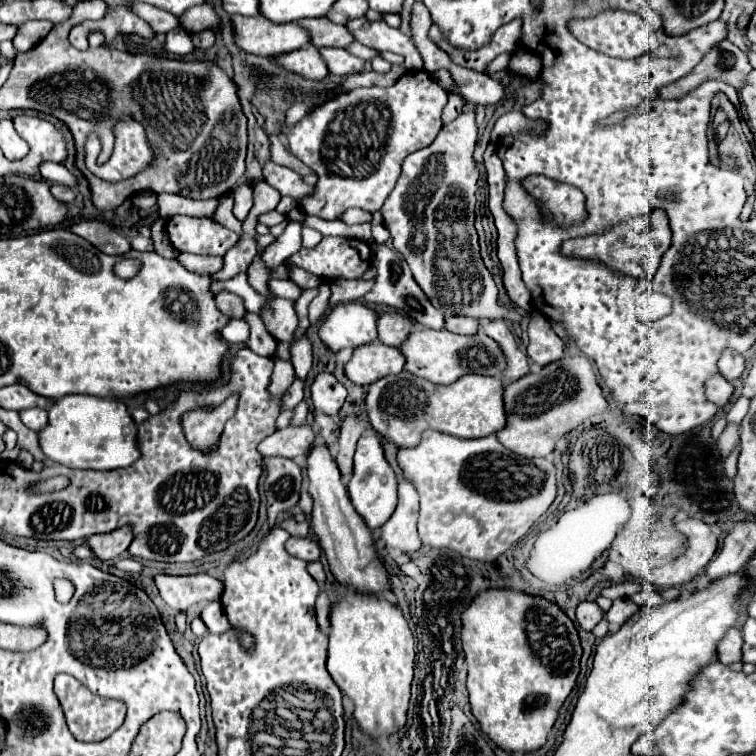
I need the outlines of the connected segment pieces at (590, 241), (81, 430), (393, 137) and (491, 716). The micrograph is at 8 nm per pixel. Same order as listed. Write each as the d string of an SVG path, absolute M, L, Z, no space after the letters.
M657 208L649 216L623 220L607 228L607 232L565 240L561 252L565 252L567 256L577 256L577 258L597 258L599 262L611 266L613 270L629 274L633 278L643 278L643 276L651 278L669 244L671 244L671 230L669 230L667 214Z
M69 394L51 404L49 422L43 430L39 430L39 446L49 460L67 468L113 470L131 466L139 458L135 436L137 424L121 400Z
M421 70L403 74L389 88L355 88L351 92L337 94L327 102L323 102L321 106L317 106L313 112L309 112L293 126L283 122L281 134L285 136L287 150L317 174L317 184L313 194L299 200L303 212L325 220L339 220L341 214L353 206L375 212L379 202L381 208L401 174L403 160L411 152L429 146L443 128L441 110L445 104L447 104L447 92L439 84L435 84L429 72Z
M485 590L461 614L463 652L469 668L467 690L471 698L471 712L481 730L507 754L535 752L547 744L563 702L571 694L579 676L581 644L573 622L559 606L513 590Z

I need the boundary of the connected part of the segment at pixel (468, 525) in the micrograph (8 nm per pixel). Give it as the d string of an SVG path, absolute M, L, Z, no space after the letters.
M437 430L423 432L423 440L413 448L401 448L397 452L397 464L415 484L421 500L419 510L419 538L423 544L433 548L449 548L465 558L495 562L505 550L511 548L521 536L525 536L531 526L545 514L545 510L555 500L555 466L547 458L519 458L517 454L503 448L495 436L483 440L463 440L447 436Z

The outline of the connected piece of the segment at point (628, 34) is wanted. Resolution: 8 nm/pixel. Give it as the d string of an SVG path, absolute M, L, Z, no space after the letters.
M605 10L593 18L573 18L567 22L571 34L577 40L583 40L583 44L587 44L589 48L609 54L613 58L621 58L621 60L633 60L639 58L643 54L653 52L659 42L657 42L657 32L639 16L633 12L623 12L623 10Z

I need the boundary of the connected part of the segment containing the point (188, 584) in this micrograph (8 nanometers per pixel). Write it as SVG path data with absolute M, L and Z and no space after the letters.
M209 574L195 576L155 576L161 598L179 614L193 604L213 602L223 588L223 582Z

